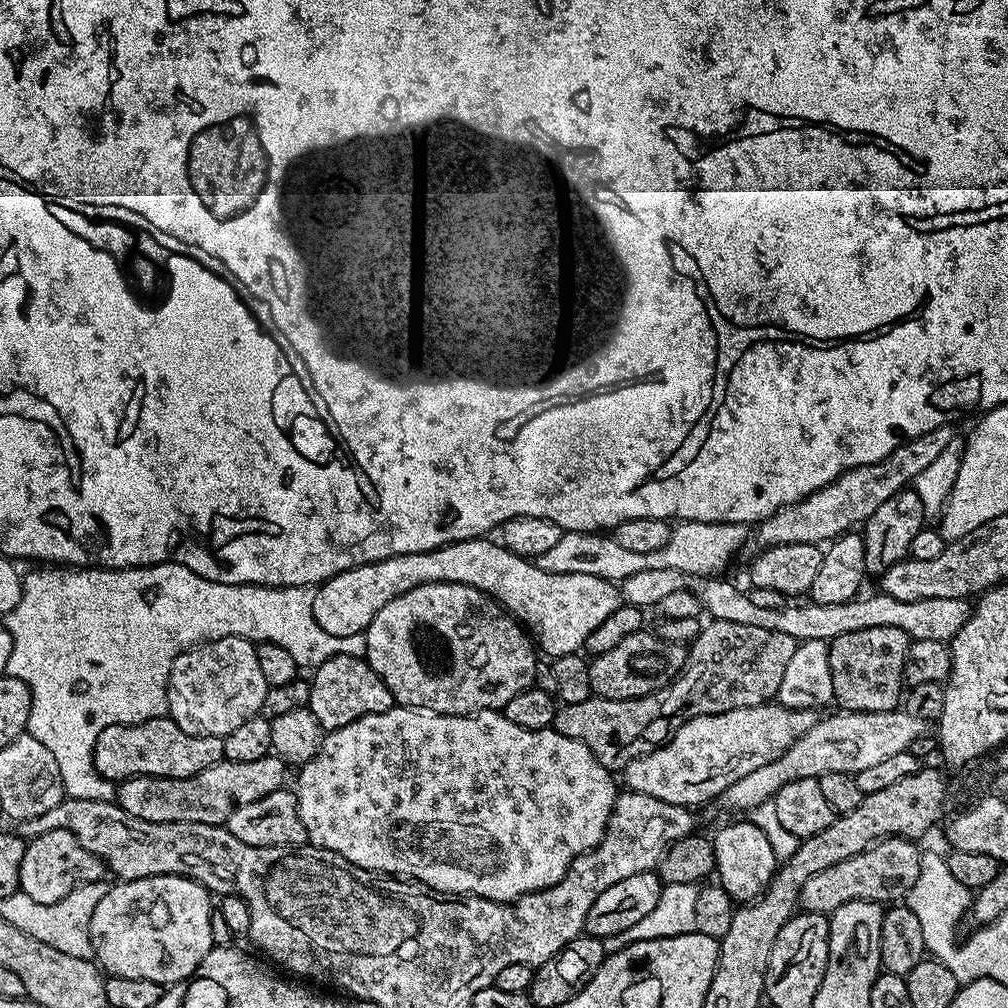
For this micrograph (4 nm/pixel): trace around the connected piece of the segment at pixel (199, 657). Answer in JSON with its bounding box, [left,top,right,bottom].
[168,636,257,738]

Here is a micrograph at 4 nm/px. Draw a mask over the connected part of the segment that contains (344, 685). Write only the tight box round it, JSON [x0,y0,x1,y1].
[308,654,394,730]

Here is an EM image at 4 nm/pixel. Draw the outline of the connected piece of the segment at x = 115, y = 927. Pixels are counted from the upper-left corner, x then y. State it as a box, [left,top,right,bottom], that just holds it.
[90,876,214,986]

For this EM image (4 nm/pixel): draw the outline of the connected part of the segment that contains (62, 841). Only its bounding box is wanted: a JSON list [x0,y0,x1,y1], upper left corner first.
[20,830,106,904]

